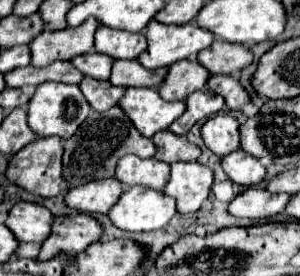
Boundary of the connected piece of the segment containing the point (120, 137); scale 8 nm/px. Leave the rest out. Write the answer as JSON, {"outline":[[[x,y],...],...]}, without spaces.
{"outline":[[[112,107],[108,111],[92,111],[88,115],[88,119],[78,127],[78,131],[64,141],[64,159],[62,159],[62,175],[66,179],[66,183],[70,183],[72,187],[84,185],[88,181],[96,181],[96,179],[106,179],[106,177],[114,177],[116,171],[116,163],[120,161],[120,157],[134,153],[138,157],[154,157],[156,153],[156,145],[152,139],[140,135],[140,131],[136,131],[136,127],[132,125],[130,117],[124,113],[122,107]]]}

